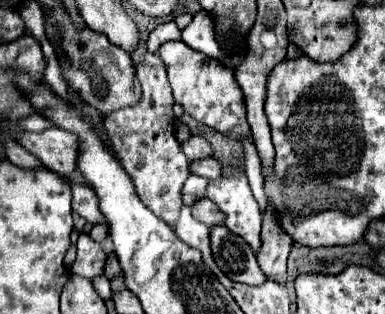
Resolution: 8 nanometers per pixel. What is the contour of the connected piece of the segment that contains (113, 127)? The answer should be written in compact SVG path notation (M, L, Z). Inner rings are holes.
M145 54L135 66L135 76L141 84L141 98L135 106L115 110L103 118L103 126L109 134L113 150L117 152L123 168L129 172L137 186L137 192L145 206L149 206L169 226L175 224L181 210L181 188L189 176L187 158L181 152L181 144L175 138L173 96L167 80L165 66L157 54Z

